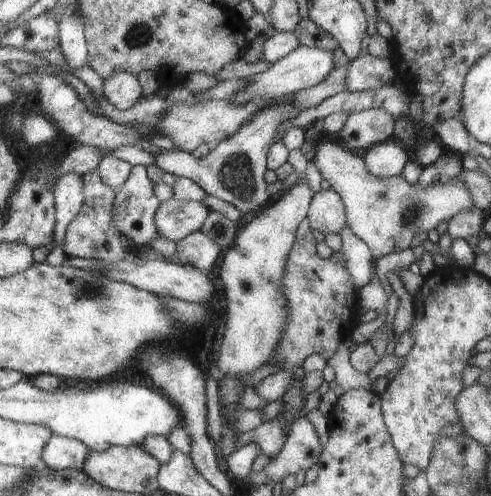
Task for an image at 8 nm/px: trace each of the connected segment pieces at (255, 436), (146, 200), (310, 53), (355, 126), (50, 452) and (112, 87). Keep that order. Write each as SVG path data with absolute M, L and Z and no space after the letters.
M280 414L271 421L264 422L259 427L251 429L244 434L239 433L235 448L240 449L246 444L254 442L260 446L263 454L271 459L276 458L284 448L286 438L288 438L287 432L282 429L285 417L285 414Z
M133 164L130 177L115 195L113 224L122 235L130 238L138 247L150 246L153 240L162 237L158 233L155 222L155 215L161 206L161 202L154 194L154 187L154 182L148 177L147 167L142 164Z
M299 45L285 58L282 58L276 63L272 63L270 69L266 70L266 72L254 75L252 82L234 97L228 98L228 101L236 105L248 104L252 107L254 97L260 97L261 99L282 97L283 95L296 93L297 91L317 86L320 82L323 82L334 69L333 51L332 49L322 49L321 47Z
M373 107L351 111L338 136L350 150L354 148L367 150L374 144L391 139L394 130L394 118L388 112Z
M54 435L47 443L41 464L48 466L53 472L64 470L83 471L84 462L92 450L78 440Z
M124 71L104 79L103 96L117 110L125 110L141 100L143 91L137 76Z

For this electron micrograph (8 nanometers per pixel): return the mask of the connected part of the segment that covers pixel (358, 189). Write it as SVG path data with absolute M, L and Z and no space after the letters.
M317 136L314 143L314 162L323 178L330 183L344 202L347 226L370 250L374 261L395 251L410 247L410 240L420 234L429 233L441 222L450 222L461 211L473 210L475 202L469 187L459 177L443 176L439 184L424 188L419 182L409 183L402 174L394 177L377 177L368 170L366 161L343 150L332 141Z

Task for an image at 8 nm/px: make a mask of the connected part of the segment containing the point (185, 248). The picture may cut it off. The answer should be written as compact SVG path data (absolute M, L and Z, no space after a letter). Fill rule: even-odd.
M201 231L191 233L177 243L176 258L178 263L212 271L223 249Z

